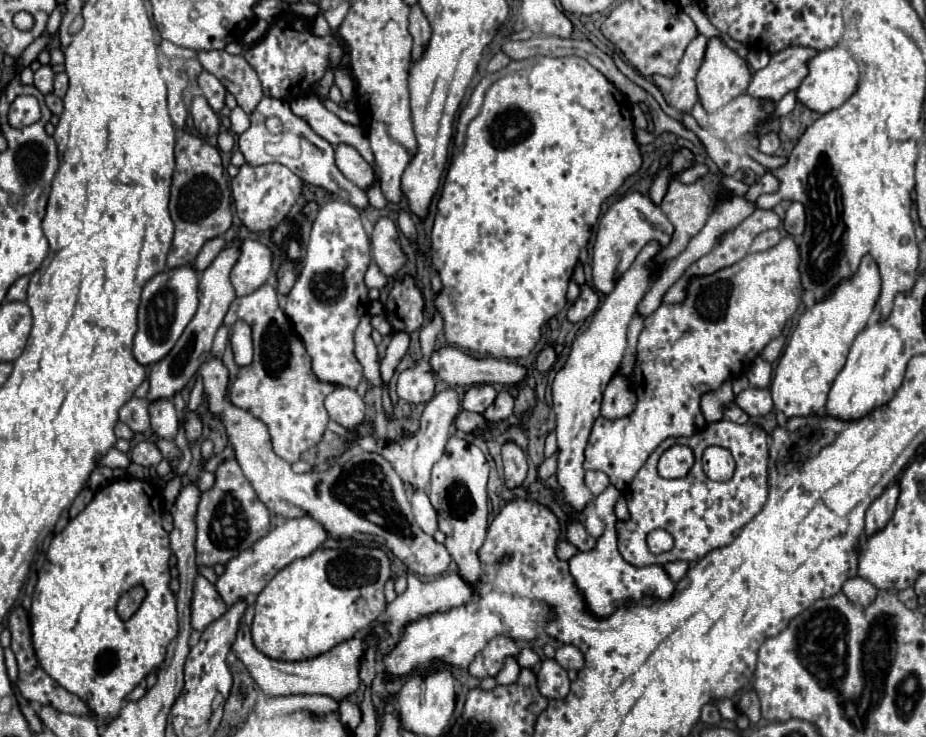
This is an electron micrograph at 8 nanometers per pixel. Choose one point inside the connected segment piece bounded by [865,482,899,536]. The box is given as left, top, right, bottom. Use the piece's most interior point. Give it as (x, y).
(880, 512)

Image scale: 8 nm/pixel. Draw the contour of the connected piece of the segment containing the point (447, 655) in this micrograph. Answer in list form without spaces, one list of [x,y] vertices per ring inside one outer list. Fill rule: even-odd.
[[[491,590],[489,594],[483,592],[481,596],[475,596],[469,604],[455,608],[453,612],[423,616],[421,620],[409,624],[403,632],[401,642],[393,648],[391,654],[383,656],[383,662],[393,678],[405,676],[411,670],[425,668],[433,660],[443,660],[451,666],[467,668],[473,662],[473,658],[485,648],[485,644],[495,636],[509,636],[517,642],[533,642],[537,638],[539,618],[545,622],[551,620],[547,606],[543,606],[541,602],[495,590]]]

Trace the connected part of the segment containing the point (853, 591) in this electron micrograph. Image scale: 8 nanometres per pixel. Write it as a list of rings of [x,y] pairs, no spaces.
[[[855,576],[855,578],[849,578],[849,580],[843,584],[843,594],[845,594],[853,604],[857,604],[859,608],[865,608],[865,606],[869,606],[869,604],[875,600],[877,588],[875,588],[871,582],[867,582],[865,578]]]

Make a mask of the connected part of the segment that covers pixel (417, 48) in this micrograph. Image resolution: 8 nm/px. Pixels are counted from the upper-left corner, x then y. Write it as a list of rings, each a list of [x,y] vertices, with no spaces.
[[[419,4],[411,6],[411,14],[409,14],[409,32],[413,36],[413,60],[419,60],[427,42],[429,42],[429,36],[431,36],[431,28],[429,28],[429,22],[421,10]]]

